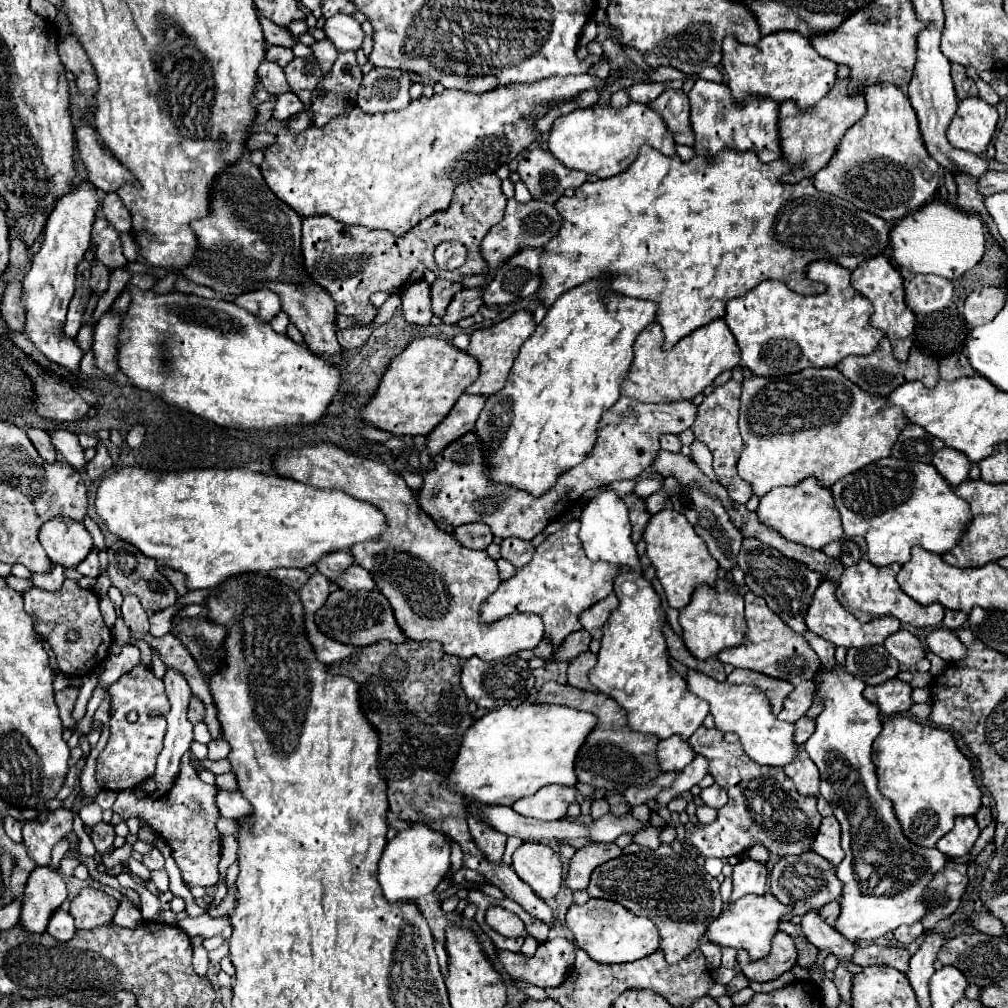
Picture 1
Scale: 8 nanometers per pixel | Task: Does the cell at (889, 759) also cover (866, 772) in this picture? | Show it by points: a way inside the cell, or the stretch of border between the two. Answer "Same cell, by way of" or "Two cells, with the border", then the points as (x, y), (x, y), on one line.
Two cells, with the border (883, 718), (883, 729), (872, 745), (872, 757), (877, 767), (879, 788), (884, 797), (890, 798), (894, 802), (895, 812), (899, 817)

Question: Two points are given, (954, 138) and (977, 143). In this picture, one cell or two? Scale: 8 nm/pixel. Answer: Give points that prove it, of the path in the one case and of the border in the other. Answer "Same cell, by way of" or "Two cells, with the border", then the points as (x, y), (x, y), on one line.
Same cell, by way of (969, 141)

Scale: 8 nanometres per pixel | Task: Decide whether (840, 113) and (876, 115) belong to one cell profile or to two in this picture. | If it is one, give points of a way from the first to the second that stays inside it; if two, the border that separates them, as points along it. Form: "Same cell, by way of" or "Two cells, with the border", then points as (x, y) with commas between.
Two cells, with the border (813, 177), (821, 168), (829, 164), (831, 158), (835, 157), (837, 146), (841, 143), (843, 136), (867, 114), (867, 101), (862, 93), (862, 88)

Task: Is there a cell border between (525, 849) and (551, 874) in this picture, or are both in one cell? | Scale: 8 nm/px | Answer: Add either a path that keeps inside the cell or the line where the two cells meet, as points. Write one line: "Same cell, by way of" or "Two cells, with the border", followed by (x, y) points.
Same cell, by way of (535, 865)

